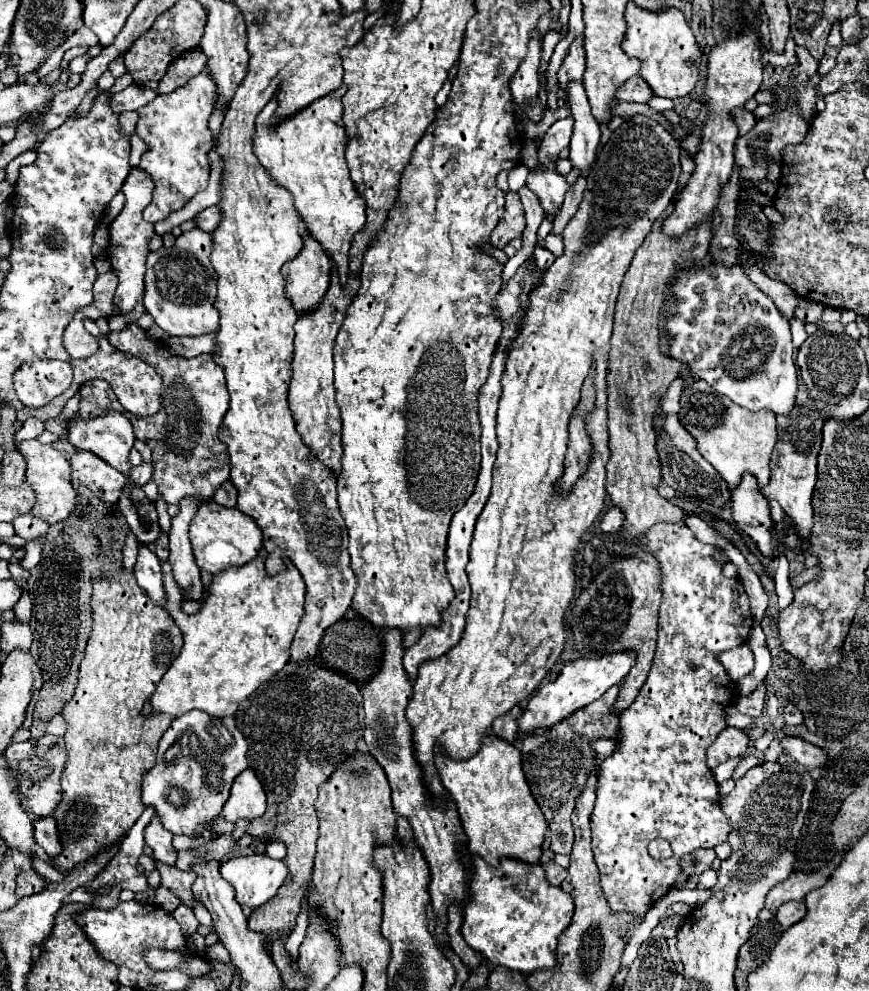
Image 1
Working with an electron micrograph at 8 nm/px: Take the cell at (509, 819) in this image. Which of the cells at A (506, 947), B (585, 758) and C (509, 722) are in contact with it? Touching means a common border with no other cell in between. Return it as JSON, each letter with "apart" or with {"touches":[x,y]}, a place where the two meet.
{"A":{"touches":[504,858]},"B":{"touches":[530,788]},"C":{"touches":[503,739]}}

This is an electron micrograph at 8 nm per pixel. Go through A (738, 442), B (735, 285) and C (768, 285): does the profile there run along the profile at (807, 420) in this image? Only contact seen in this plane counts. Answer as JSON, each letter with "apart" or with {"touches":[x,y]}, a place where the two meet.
{"A":{"touches":[771,453]},"B":{"touches":[788,412]},"C":"apart"}

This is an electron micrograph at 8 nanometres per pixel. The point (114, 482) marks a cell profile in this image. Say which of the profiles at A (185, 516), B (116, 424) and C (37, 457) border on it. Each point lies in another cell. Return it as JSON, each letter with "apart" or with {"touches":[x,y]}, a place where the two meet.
{"A":"apart","B":{"touches":[103,460]},"C":{"touches":[71,472]}}

